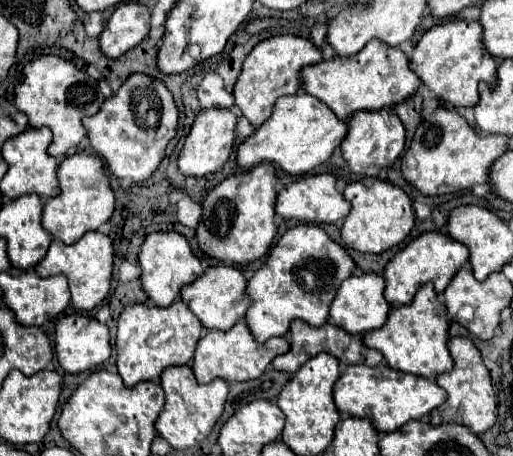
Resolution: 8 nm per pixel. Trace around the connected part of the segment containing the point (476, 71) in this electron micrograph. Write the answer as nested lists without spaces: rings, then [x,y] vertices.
[[[447,21],[431,27],[417,43],[411,55],[411,69],[441,101],[453,107],[473,107],[477,103],[479,83],[495,87],[497,61],[483,45],[483,27],[479,21]]]

